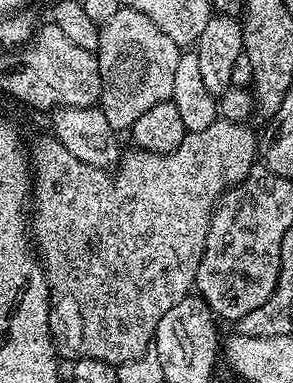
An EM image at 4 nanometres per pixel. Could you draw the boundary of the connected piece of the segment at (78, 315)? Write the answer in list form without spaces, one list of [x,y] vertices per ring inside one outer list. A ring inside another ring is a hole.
[[[215,126],[208,130],[191,132],[186,135],[184,142],[171,152],[144,152],[141,150],[130,150],[130,153],[119,159],[112,175],[105,168],[93,168],[73,154],[64,150],[62,143],[52,134],[42,136],[34,144],[34,152],[29,153],[32,165],[32,240],[36,245],[37,255],[42,262],[42,268],[46,272],[46,281],[50,287],[50,337],[54,339],[54,347],[59,357],[67,356],[70,362],[83,360],[84,358],[96,358],[100,362],[108,362],[115,366],[127,364],[144,353],[151,351],[154,335],[160,326],[160,318],[176,306],[186,296],[191,295],[195,287],[194,279],[198,273],[198,267],[204,254],[204,246],[208,238],[208,226],[210,225],[210,214],[222,193],[227,188],[236,185],[245,178],[255,167],[256,157],[259,155],[259,141],[256,132],[246,128],[250,126]]]

